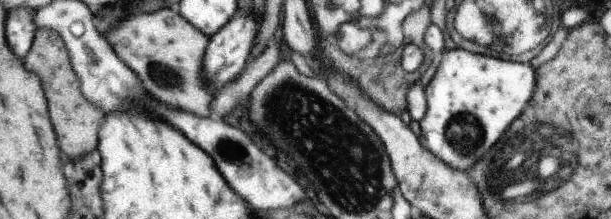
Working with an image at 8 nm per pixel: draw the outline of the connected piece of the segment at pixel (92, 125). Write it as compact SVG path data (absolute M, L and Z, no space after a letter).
M39 29L31 52L25 58L25 64L29 64L29 68L41 76L41 80L45 80L49 108L53 108L53 126L57 128L57 136L61 136L61 150L67 156L77 156L79 159L96 151L100 143L100 129L107 114L84 98L80 77L76 76L75 69L72 68L71 56L60 33L52 29Z

